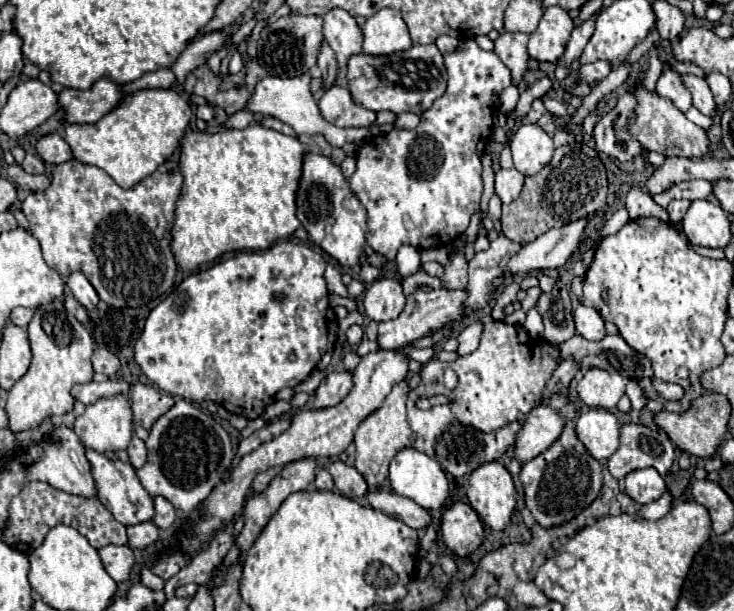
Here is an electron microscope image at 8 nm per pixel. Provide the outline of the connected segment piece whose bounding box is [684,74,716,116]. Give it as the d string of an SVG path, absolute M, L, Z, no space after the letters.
M684 74L684 82L692 90L694 106L704 116L716 116L716 102L714 102L714 96L712 96L706 80L704 78L698 78L698 76L692 76L692 74Z

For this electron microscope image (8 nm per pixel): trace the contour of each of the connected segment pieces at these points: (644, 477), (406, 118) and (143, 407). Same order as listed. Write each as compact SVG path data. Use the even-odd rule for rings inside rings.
M656 468L634 470L626 476L626 494L638 504L650 504L666 492L666 482Z
M404 112L396 120L396 128L408 128L410 130L410 128L416 128L418 122L420 122L420 118L414 112Z
M136 384L130 394L130 400L134 422L144 426L146 430L150 430L152 424L174 406L174 398L170 394L146 384Z

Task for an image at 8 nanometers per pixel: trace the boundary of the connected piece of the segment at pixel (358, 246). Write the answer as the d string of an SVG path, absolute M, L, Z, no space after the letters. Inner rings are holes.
M306 154L304 156L304 172L298 188L298 220L306 228L308 236L314 244L318 244L324 252L328 252L340 266L350 268L358 262L364 250L364 228L366 228L366 208L352 194L348 180L344 178L340 166L332 162L332 158L322 154Z

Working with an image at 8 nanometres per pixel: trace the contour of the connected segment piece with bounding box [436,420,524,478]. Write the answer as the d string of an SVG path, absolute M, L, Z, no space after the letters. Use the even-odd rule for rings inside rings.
M514 420L510 424L506 424L504 428L500 430L494 430L494 432L478 432L474 428L468 428L468 426L460 426L460 424L454 424L450 426L440 438L438 438L438 444L436 444L436 460L442 464L442 468L446 472L450 472L454 478L462 478L464 474L470 474L472 470L476 470L478 466L486 464L486 462L494 462L498 458L502 458L508 448L514 446L516 442L516 434L518 430L522 428L524 420Z

